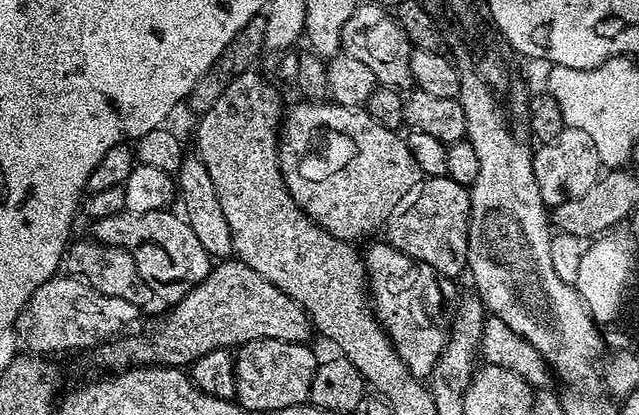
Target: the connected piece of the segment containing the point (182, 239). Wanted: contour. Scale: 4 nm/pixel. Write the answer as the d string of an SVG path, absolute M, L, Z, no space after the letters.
M156 210L145 213L129 213L123 211L113 216L101 216L90 223L90 237L102 246L115 246L123 249L138 250L137 248L151 244L163 252L163 260L153 262L149 268L153 272L161 271L165 282L187 282L192 286L208 275L213 265L211 254L202 247L201 240L193 233L187 220L173 210Z

